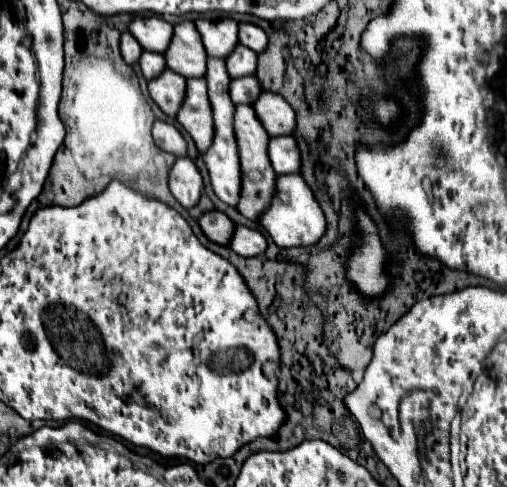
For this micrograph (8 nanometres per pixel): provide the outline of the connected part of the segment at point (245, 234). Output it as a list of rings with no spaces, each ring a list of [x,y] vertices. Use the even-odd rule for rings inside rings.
[[[236,226],[228,244],[240,256],[260,256],[266,250],[266,238],[258,230],[250,230],[246,226]]]

